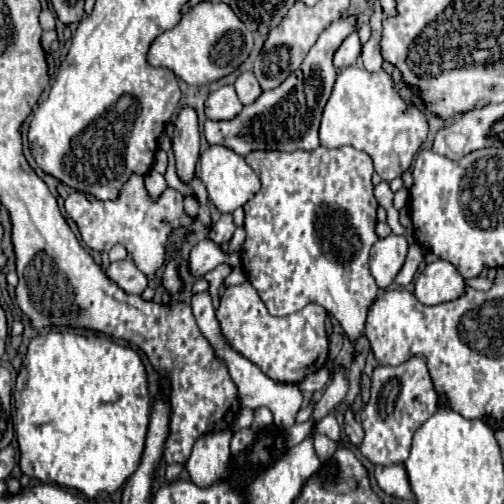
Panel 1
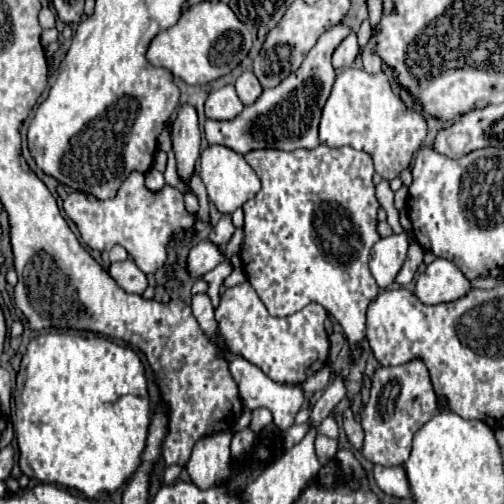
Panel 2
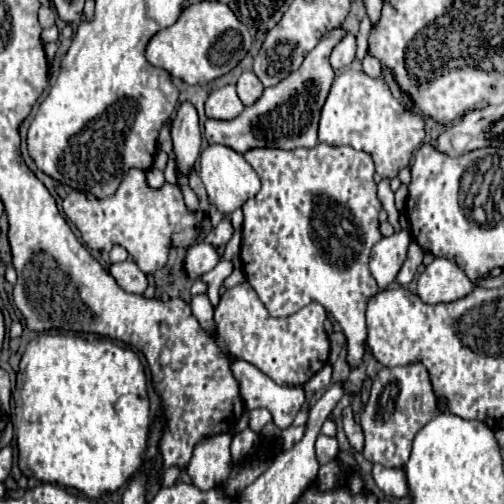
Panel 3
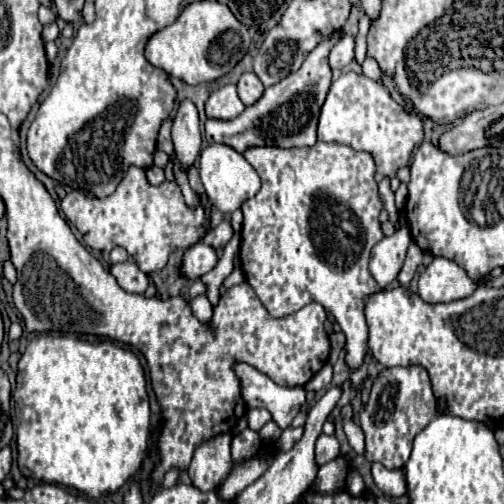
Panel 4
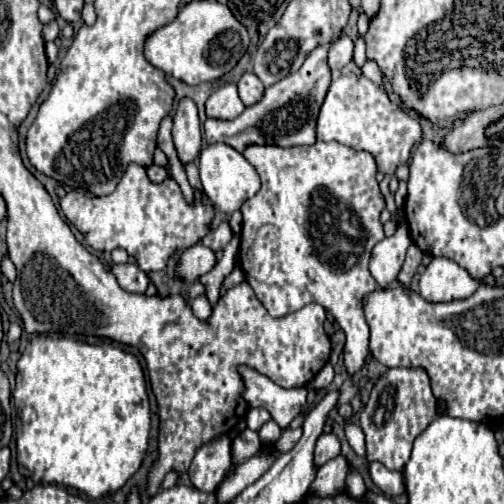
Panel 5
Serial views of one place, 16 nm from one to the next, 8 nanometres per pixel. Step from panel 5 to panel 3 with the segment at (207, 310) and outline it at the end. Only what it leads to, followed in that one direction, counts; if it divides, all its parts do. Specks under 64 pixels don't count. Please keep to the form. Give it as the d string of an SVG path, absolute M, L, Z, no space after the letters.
M198 294L192 298L192 312L196 316L196 320L200 322L200 326L210 334L214 336L216 332L216 324L214 324L214 308L208 300L206 294Z

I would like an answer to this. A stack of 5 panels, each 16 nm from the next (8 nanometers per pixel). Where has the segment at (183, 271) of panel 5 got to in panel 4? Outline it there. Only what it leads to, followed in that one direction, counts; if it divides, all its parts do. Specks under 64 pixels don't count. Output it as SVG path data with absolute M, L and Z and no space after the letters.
M198 242L190 246L182 260L182 274L188 280L198 280L202 274L210 272L218 264L218 254L212 246Z

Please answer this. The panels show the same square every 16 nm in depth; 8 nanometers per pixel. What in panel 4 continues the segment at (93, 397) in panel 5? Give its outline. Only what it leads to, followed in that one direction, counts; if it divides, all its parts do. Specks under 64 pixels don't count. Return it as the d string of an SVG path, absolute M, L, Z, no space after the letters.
M40 334L30 340L26 346L26 352L20 358L18 364L18 378L16 378L16 390L14 390L14 408L16 408L16 442L20 458L26 458L26 468L32 472L32 478L38 482L50 482L58 486L68 486L84 492L88 498L102 498L106 494L114 494L118 488L122 488L142 466L144 454L148 450L148 438L150 438L150 404L146 394L146 376L144 368L140 366L140 360L134 352L124 350L112 342L100 340L100 342L86 342L72 336L50 336Z

